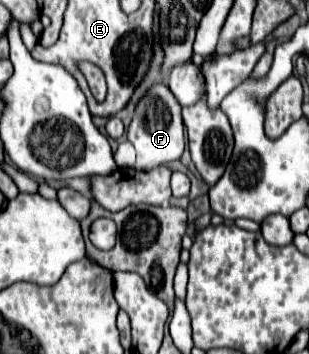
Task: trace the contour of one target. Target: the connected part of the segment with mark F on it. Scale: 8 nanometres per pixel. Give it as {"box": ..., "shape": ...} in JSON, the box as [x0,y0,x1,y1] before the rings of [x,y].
{"box":[127,83,185,171],"shape":[[[155,83],[135,105],[133,119],[127,127],[127,139],[133,143],[137,151],[135,169],[147,171],[159,165],[167,165],[171,161],[181,159],[185,149],[185,125],[181,119],[181,103],[169,91],[167,85]]]}

